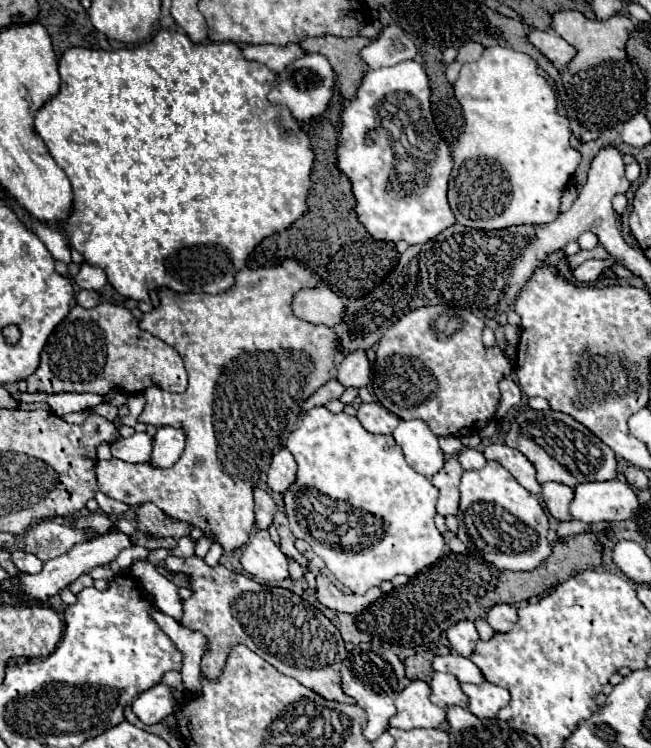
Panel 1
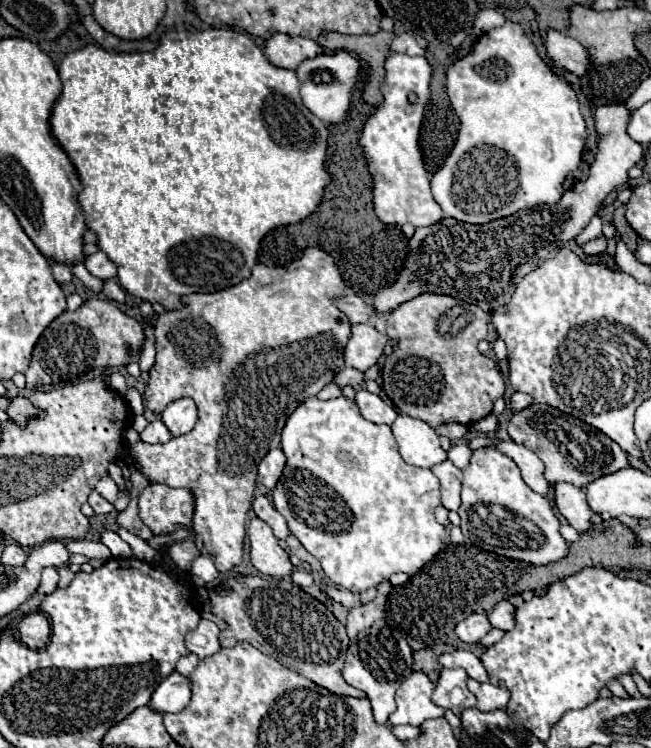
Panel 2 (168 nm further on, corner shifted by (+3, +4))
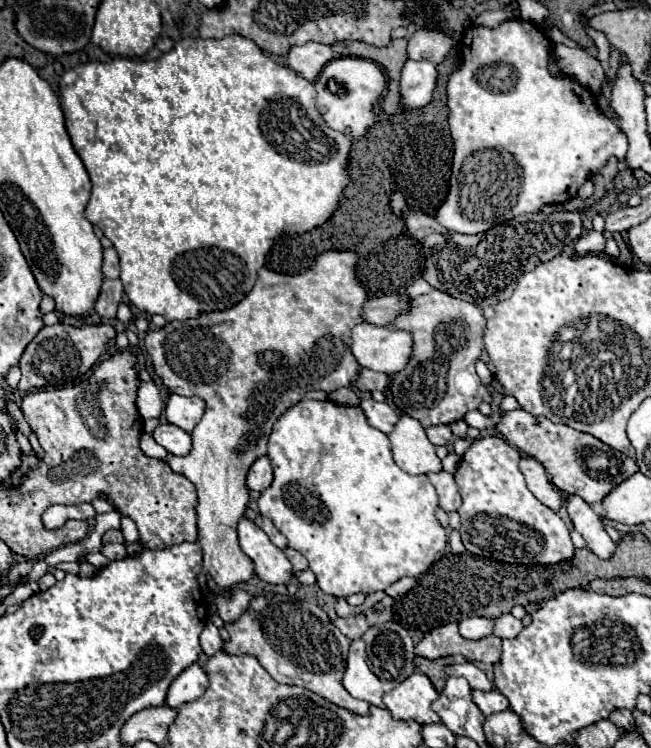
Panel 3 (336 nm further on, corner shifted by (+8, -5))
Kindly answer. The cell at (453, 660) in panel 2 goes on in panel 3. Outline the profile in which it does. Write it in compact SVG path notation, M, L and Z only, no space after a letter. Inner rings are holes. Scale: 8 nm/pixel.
M460 663L460 665L450 665L444 669L446 675L450 677L464 677L472 689L480 689L480 691L492 691L492 681L484 675L484 671L480 671L474 663Z

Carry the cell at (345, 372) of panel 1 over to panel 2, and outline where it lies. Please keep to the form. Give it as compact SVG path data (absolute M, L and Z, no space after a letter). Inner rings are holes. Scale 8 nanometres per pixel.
M355 324L353 336L349 338L345 348L345 364L365 372L383 356L385 346L395 348L397 342L393 342L393 338L389 338L387 334L377 332L377 328L373 328L371 324Z

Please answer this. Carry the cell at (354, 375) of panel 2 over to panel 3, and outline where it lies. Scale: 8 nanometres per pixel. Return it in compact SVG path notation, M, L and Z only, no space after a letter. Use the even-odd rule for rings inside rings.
M360 369L356 381L354 381L354 387L358 391L384 391L386 385L388 385L390 377L386 373L376 373L376 371L370 371L370 369Z

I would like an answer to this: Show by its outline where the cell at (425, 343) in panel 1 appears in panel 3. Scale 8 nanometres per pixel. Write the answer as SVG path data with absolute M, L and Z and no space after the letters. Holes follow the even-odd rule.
M432 289L426 295L416 297L410 303L410 309L402 311L388 329L408 331L412 335L414 347L412 357L404 371L390 375L390 401L400 415L410 415L420 421L420 425L450 425L466 417L468 411L480 407L480 403L492 403L488 387L480 381L474 371L474 361L482 353L482 329L484 313L480 307L454 299L444 291Z

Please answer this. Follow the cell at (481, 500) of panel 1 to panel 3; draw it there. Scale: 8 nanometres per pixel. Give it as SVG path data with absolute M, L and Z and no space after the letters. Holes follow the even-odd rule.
M500 437L476 439L460 459L454 477L462 495L462 507L458 509L462 525L458 531L464 547L478 557L504 563L556 565L560 561L570 561L574 545L568 527L526 489L518 461L520 451Z

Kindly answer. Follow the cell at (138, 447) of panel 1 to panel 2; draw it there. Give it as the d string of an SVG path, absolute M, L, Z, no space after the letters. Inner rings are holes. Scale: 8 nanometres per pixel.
M161 420L151 422L151 424L141 432L141 440L143 440L143 442L149 442L149 444L169 442L171 438L173 438L173 434L169 432L169 428L167 428Z

